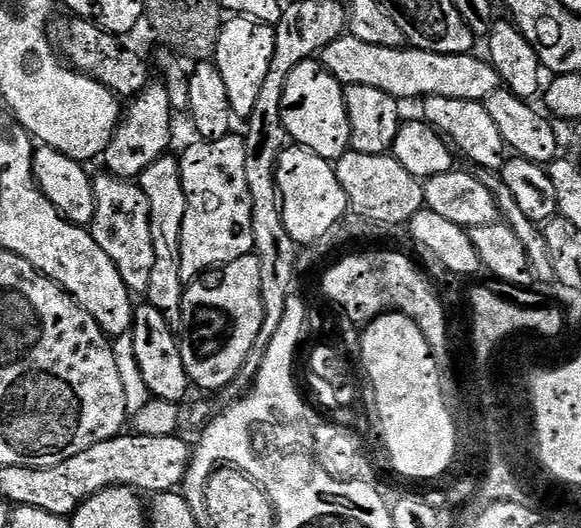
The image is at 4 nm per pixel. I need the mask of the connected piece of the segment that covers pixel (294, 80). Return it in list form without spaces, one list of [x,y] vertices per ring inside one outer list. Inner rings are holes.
[[[316,58],[295,65],[283,91],[283,123],[290,140],[319,157],[336,161],[351,150],[351,121],[345,104],[345,87]]]

